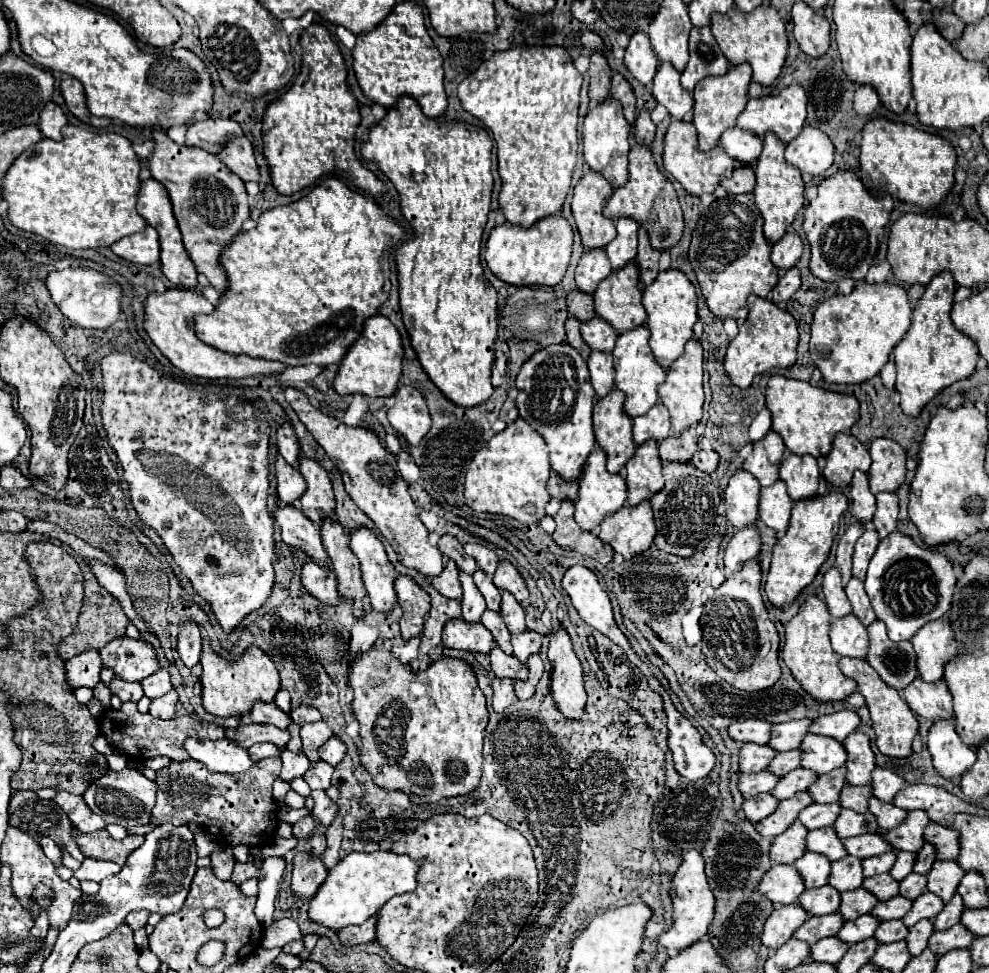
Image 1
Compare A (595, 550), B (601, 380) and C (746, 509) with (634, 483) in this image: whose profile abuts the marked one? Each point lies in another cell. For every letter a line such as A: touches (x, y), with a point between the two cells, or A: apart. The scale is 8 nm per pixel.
A: apart
B: apart
C: apart

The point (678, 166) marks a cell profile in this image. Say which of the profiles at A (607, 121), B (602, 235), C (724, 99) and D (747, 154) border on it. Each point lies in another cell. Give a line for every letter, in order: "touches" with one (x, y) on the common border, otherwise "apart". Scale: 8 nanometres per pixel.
A: apart
B: apart
C: touches (697, 140)
D: touches (727, 153)

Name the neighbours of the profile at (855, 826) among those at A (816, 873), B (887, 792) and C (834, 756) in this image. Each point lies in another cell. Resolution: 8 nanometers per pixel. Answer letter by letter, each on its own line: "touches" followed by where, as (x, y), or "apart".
A: apart
B: apart
C: apart

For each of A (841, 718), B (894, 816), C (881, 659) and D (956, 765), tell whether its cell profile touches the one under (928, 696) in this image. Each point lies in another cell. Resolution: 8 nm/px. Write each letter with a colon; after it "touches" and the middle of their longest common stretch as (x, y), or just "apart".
A: apart
B: apart
C: touches (909, 683)
D: touches (943, 718)

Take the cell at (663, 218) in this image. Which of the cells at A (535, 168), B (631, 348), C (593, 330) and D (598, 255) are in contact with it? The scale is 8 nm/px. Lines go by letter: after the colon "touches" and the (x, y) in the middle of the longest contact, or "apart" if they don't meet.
A: apart
B: apart
C: apart
D: apart

